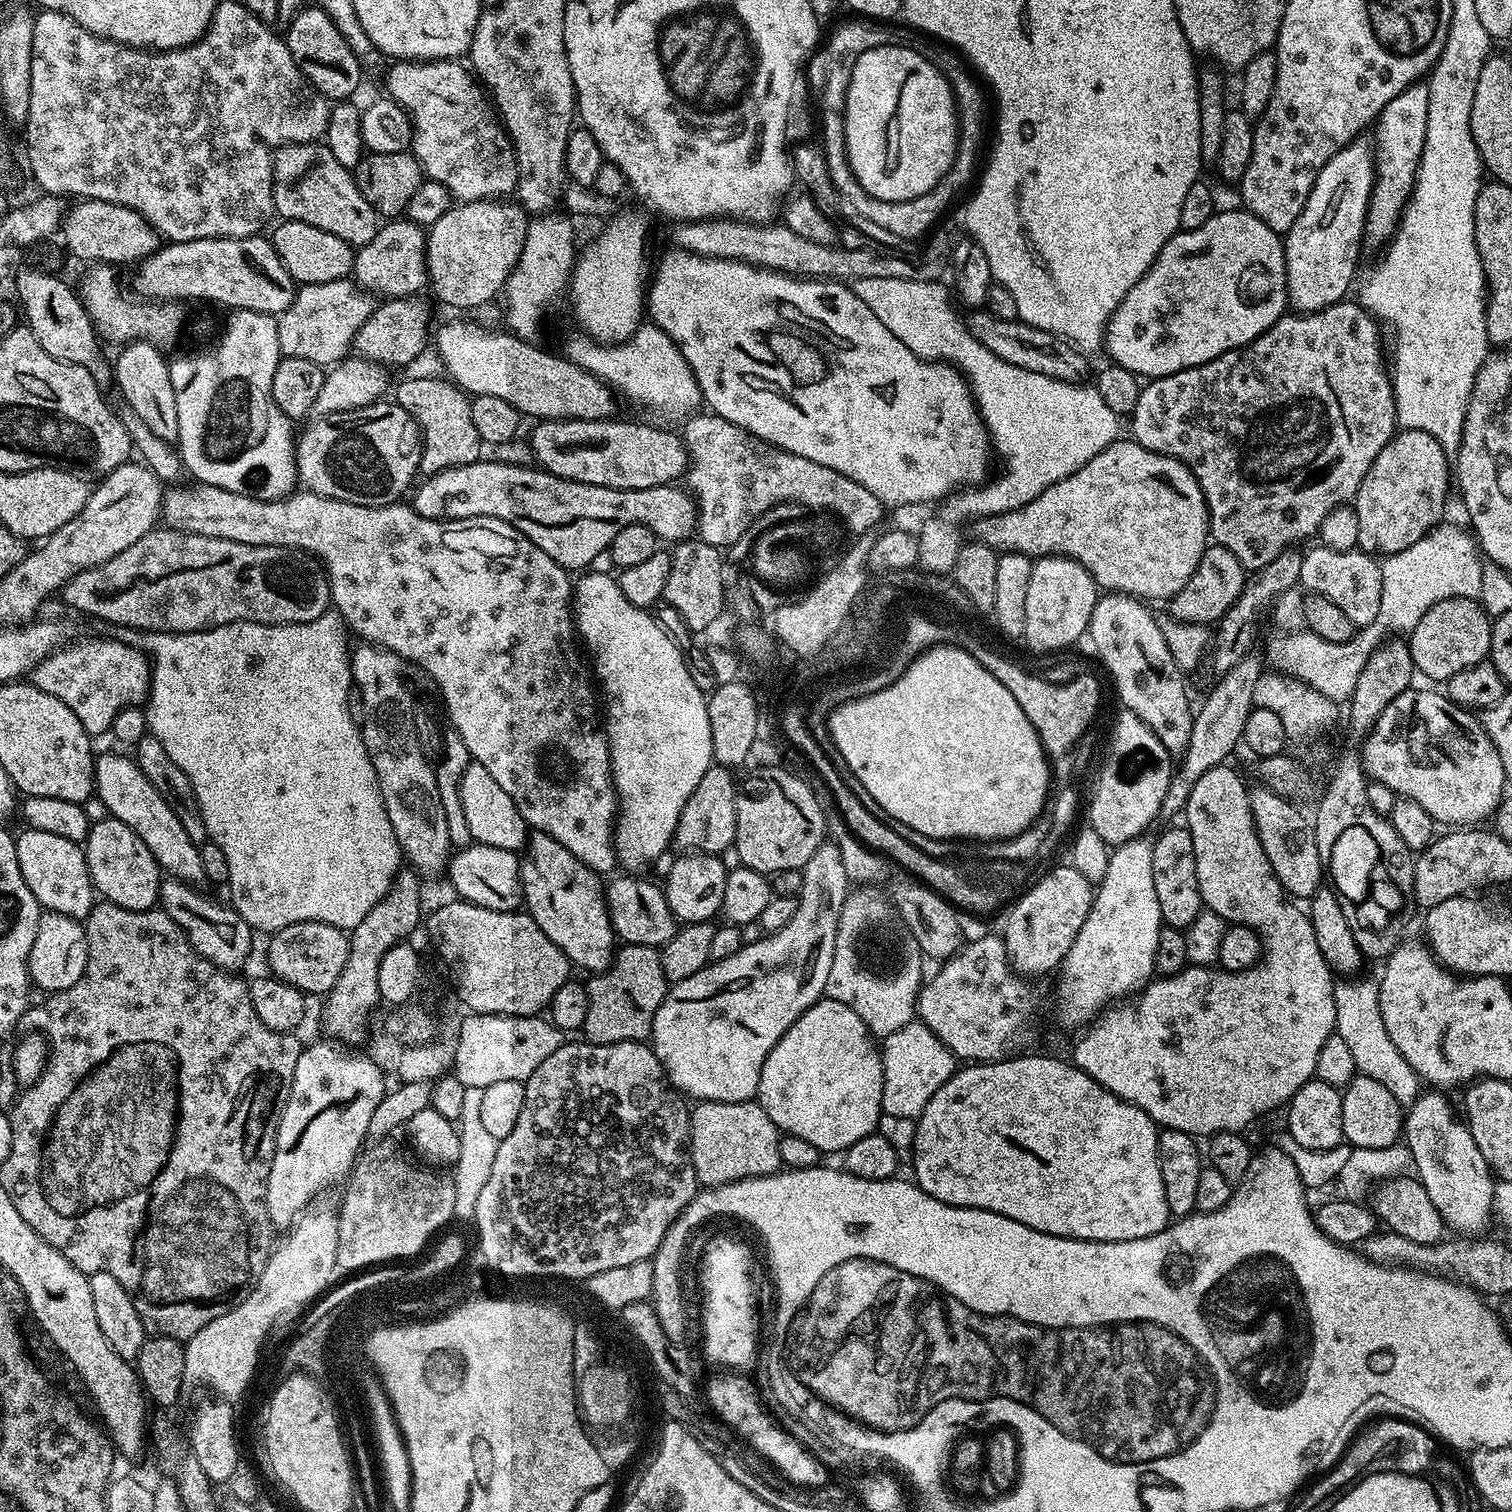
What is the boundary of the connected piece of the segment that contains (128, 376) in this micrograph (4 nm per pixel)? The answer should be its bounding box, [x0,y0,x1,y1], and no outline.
[114,340,178,445]

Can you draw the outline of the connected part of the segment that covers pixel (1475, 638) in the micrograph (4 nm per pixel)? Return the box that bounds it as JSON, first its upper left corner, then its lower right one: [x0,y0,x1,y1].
[1406,597,1492,680]

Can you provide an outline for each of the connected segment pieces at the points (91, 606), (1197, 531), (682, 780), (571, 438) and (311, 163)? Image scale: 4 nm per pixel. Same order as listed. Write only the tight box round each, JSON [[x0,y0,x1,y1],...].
[[62,526,330,632],[970,438,1210,602],[573,570,713,870],[530,418,688,490],[272,142,378,246]]

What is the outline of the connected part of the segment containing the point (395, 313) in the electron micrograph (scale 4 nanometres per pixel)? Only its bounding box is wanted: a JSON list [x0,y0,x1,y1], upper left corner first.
[354,294,429,366]

